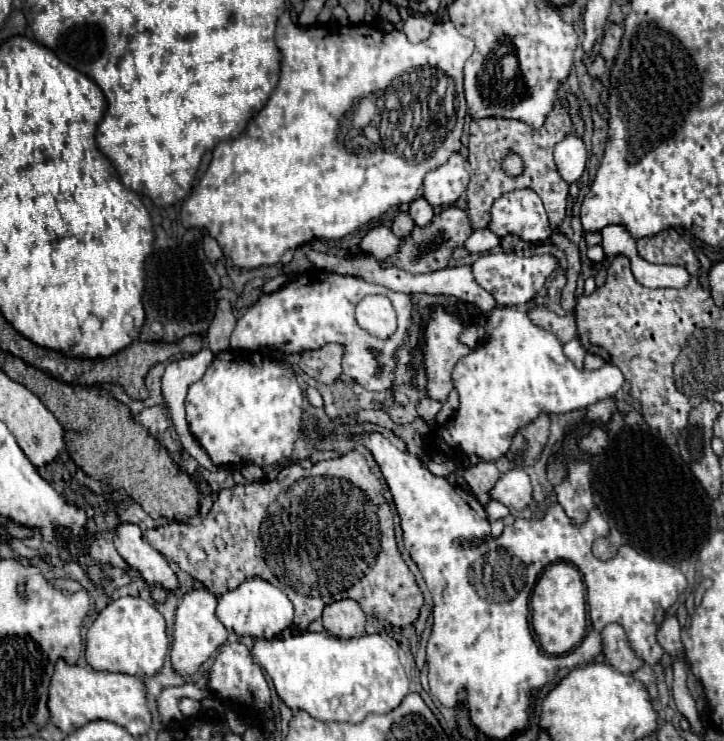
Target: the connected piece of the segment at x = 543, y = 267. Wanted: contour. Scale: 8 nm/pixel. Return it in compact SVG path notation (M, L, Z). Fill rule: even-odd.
M488 253L479 257L472 267L477 283L485 291L489 291L499 305L517 307L517 305L527 305L537 295L537 291L545 285L547 277L557 271L557 259L553 255L517 257L517 255L507 255L507 253Z

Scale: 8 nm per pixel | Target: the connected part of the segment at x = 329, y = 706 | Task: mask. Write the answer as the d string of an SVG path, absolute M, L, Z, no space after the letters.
M303 631L299 635L285 635L273 639L255 639L251 657L271 677L281 701L297 711L307 711L319 721L347 721L361 723L369 713L389 713L409 693L409 677L397 657L397 651L381 635L361 635L353 639L337 639L327 631Z

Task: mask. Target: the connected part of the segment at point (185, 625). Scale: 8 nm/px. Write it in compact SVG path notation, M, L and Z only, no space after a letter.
M191 589L183 595L177 617L175 617L175 631L173 631L173 647L171 647L171 663L181 675L195 673L221 645L227 643L229 631L215 615L217 595L209 589Z

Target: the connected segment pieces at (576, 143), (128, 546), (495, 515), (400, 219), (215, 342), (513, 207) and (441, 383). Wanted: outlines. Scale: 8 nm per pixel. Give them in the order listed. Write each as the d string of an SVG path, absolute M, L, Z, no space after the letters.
M567 135L555 147L555 163L557 163L559 175L567 183L577 181L581 173L585 171L585 163L587 163L587 151L585 151L583 141L575 135Z
M135 523L117 525L113 529L113 541L117 553L129 563L129 567L139 569L143 579L153 587L153 599L161 601L167 597L167 591L179 587L179 579L165 561L165 557L143 541L139 525Z
M491 501L491 503L485 507L485 511L487 511L487 517L489 517L489 521L503 519L503 517L507 517L507 515L509 515L509 509L507 509L505 505L501 505L499 501Z
M399 213L399 215L393 219L391 231L393 231L397 237L407 235L411 229L413 229L413 219L411 219L407 213Z
M221 299L217 303L215 317L207 331L207 347L213 353L221 353L221 351L229 349L229 337L231 337L231 331L235 329L235 323L237 323L237 319L231 311L231 303L227 299Z
M515 189L501 195L491 207L489 229L497 237L519 235L523 241L545 241L553 229L545 207L533 189Z
M435 307L429 315L429 323L425 329L425 345L423 345L423 369L427 373L427 395L435 401L445 401L449 391L453 389L451 371L461 357L465 357L471 349L459 341L467 321L459 317L457 311L449 311L443 307Z

